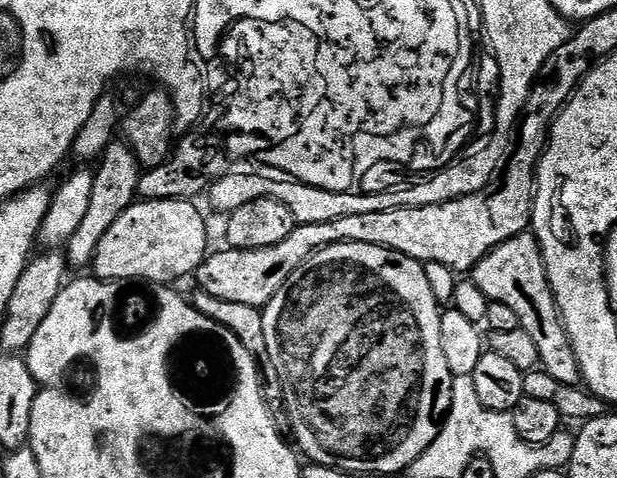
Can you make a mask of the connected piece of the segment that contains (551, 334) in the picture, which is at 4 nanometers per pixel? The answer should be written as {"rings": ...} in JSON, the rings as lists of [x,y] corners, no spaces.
{"rings":[[[531,231],[521,236],[510,238],[494,248],[476,263],[470,273],[470,280],[489,302],[502,302],[502,306],[514,310],[520,328],[530,334],[534,346],[538,346],[539,367],[550,378],[558,378],[558,382],[579,385],[582,377],[578,358],[574,354],[574,346],[570,342],[564,322],[560,319],[560,309],[548,281],[548,271],[544,265],[544,255],[540,252],[540,244]]]}

